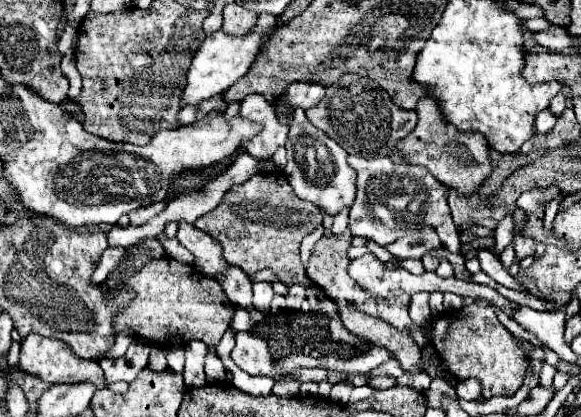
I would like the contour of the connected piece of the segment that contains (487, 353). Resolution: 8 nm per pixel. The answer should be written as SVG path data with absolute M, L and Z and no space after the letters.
M473 303L459 311L449 311L433 323L431 335L431 343L443 361L443 369L447 369L447 373L451 373L457 381L469 377L477 379L481 383L483 397L513 395L523 385L529 359L517 347L513 335L499 323L491 307Z

